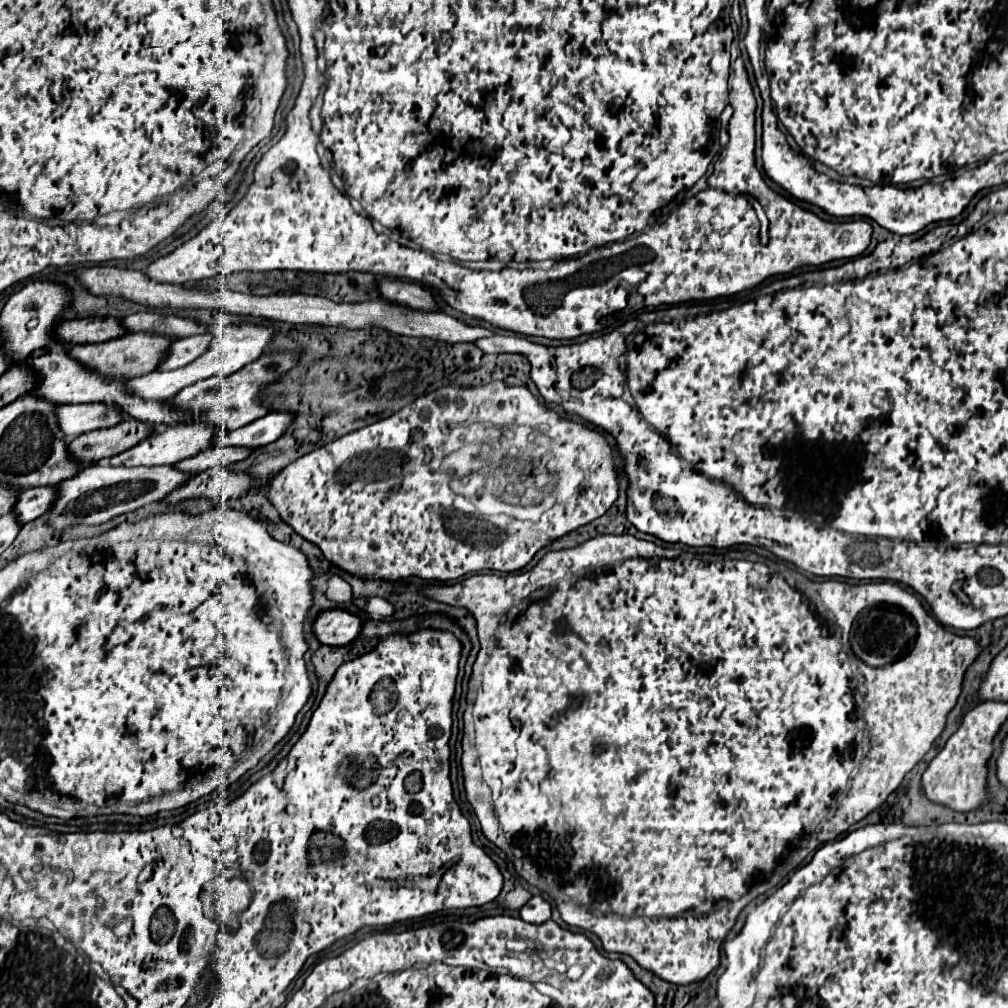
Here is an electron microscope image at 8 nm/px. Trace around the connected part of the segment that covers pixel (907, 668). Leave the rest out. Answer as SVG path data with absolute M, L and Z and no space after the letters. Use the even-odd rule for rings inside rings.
M600 534L596 538L586 540L584 544L578 544L576 548L566 548L566 550L558 550L558 552L548 552L542 556L542 560L530 568L524 570L520 574L512 574L512 576L496 576L496 574L472 574L460 582L456 582L454 586L446 586L446 584L424 584L422 586L422 594L430 600L438 600L444 604L452 604L452 606L464 606L468 608L476 622L478 622L478 636L482 642L482 648L488 654L478 654L476 664L474 664L474 674L470 680L470 690L478 686L478 696L476 696L476 704L468 702L468 708L464 713L464 738L462 738L462 774L464 774L464 790L468 802L472 804L482 832L484 836L494 842L506 856L508 860L514 864L516 874L520 874L530 886L536 886L538 890L542 888L542 892L546 892L550 898L554 898L558 912L562 916L562 920L570 926L576 926L580 930L588 930L592 934L596 934L602 940L602 946L606 952L620 952L620 954L630 954L632 958L636 958L636 962L654 972L658 978L672 982L672 984L692 984L692 982L700 982L704 980L712 970L716 970L720 966L720 948L724 938L728 936L728 932L734 928L738 914L744 910L746 904L752 902L752 898L756 898L758 894L764 894L766 890L774 888L778 882L782 882L782 878L790 872L790 868L798 868L802 864L802 860L814 852L818 846L822 846L824 842L834 840L838 834L846 832L852 824L860 822L864 816L868 816L872 810L876 810L878 806L882 806L886 802L886 798L900 786L900 782L904 780L904 776L922 760L922 756L930 750L932 742L938 738L938 734L944 730L944 722L946 722L946 714L954 708L958 696L960 696L960 686L962 686L962 678L966 668L974 662L974 658L980 654L980 646L976 644L974 638L968 636L958 636L948 632L946 628L942 628L922 606L922 602L908 590L896 586L893 582L888 581L871 581L865 584L848 584L848 582L840 582L839 579L829 578L823 581L812 582L810 578L788 570L782 564L776 562L768 562L764 558L758 560L748 560L748 558L734 558L732 554L708 554L708 558L702 558L698 554L690 554L684 552L680 548L662 548L654 542L648 540L640 540L634 536L612 536L612 534ZM842 639L849 639L850 646L854 650L852 656L844 644ZM480 766L484 772L484 782L492 788L488 790L488 786L484 786L482 778L480 778Z

